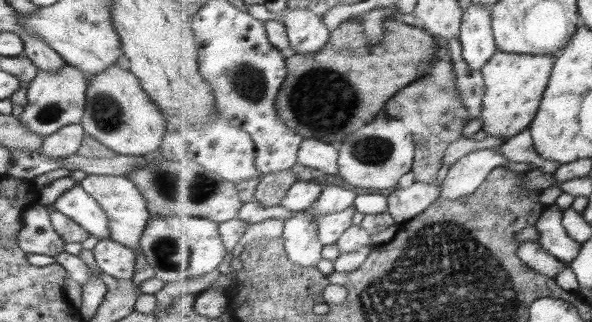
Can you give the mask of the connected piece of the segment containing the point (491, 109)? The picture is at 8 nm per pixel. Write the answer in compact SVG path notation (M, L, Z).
M496 51L481 69L485 78L486 92L480 117L483 120L483 130L489 136L499 136L508 141L531 126L539 113L557 56Z

